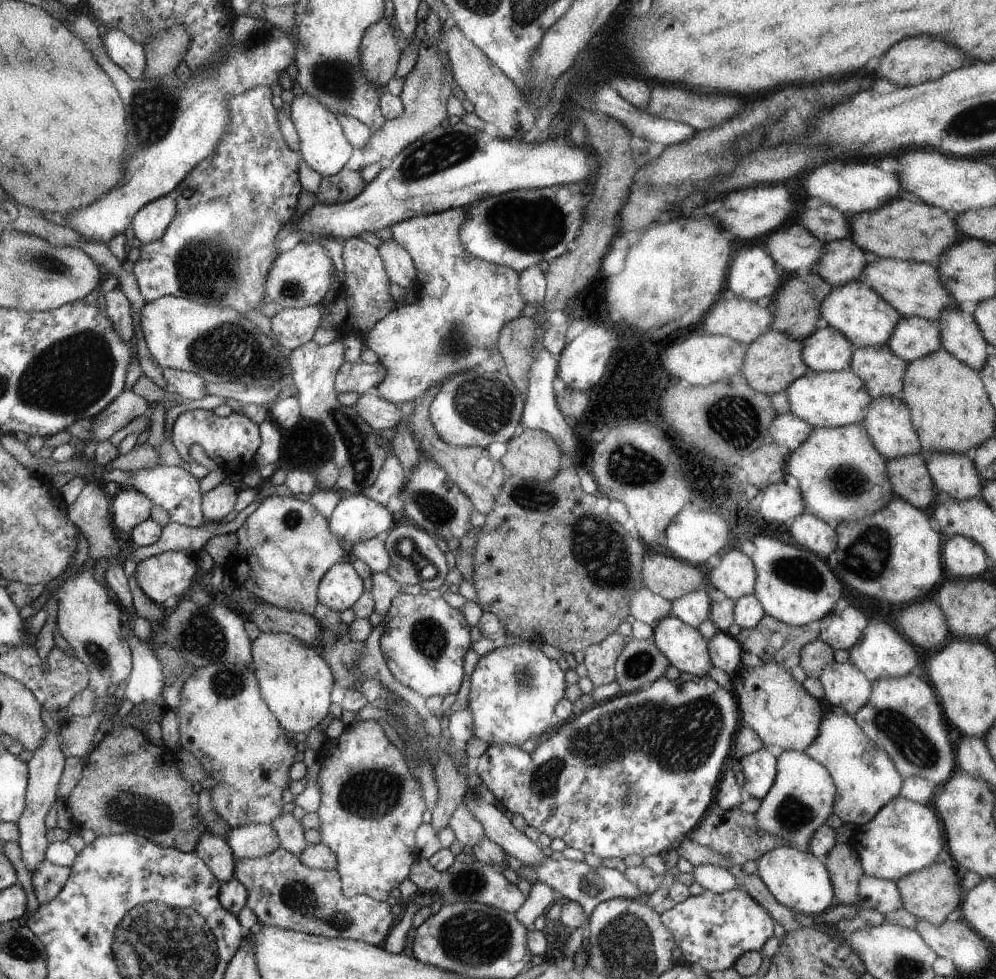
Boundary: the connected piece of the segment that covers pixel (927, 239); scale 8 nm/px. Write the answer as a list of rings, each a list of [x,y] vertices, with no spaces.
[[[892,199],[878,208],[854,213],[848,217],[851,225],[850,240],[877,257],[892,257],[917,263],[931,264],[938,268],[939,258],[954,243],[964,239],[955,225],[952,214],[929,204],[917,204],[912,200]]]

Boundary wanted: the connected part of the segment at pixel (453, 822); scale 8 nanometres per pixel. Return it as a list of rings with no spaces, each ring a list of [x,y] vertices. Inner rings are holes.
[[[464,802],[458,804],[457,810],[450,816],[449,826],[461,846],[476,846],[485,836],[482,824]]]

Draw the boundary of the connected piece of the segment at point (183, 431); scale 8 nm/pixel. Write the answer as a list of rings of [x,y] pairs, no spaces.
[[[208,410],[184,412],[175,420],[171,438],[181,461],[192,463],[190,450],[194,444],[198,444],[224,472],[228,470],[246,475],[250,470],[257,468],[254,456],[261,444],[259,425],[241,413],[232,413],[227,418],[219,418],[213,411]]]

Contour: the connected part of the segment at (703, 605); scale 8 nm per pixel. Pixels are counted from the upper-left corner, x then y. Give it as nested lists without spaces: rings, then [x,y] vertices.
[[[704,585],[671,602],[671,614],[694,628],[709,619],[712,601],[708,597],[708,588]]]

